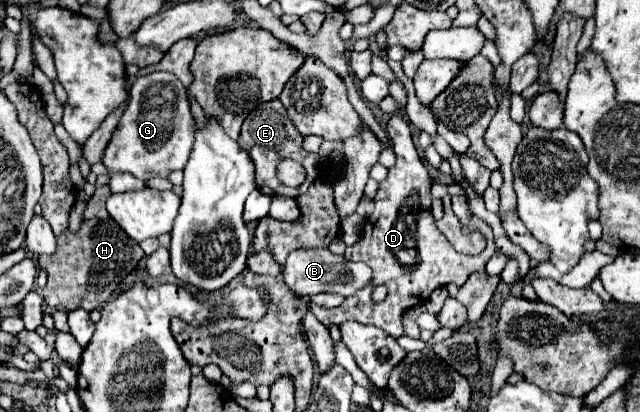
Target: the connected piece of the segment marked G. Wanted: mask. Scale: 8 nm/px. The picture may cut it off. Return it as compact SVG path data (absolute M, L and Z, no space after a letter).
M152 72L132 82L128 106L104 152L104 166L112 172L130 172L136 178L166 178L188 162L196 138L196 122L182 82L170 72Z

